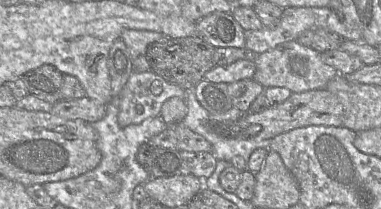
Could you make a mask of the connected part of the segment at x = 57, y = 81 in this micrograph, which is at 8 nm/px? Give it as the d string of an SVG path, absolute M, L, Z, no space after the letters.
M44 64L21 77L29 93L51 104L61 101L64 75L54 66Z

